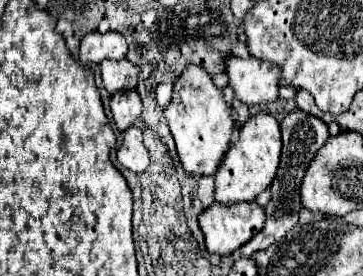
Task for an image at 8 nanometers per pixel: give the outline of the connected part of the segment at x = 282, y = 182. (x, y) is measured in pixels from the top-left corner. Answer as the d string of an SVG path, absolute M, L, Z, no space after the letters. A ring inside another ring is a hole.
M301 109L291 111L289 115L285 115L285 119L281 121L281 135L283 135L283 149L281 149L281 163L277 169L275 179L269 185L271 191L271 201L265 205L265 227L253 237L249 239L249 243L245 243L239 251L245 257L251 257L255 251L267 249L269 245L273 245L277 239L285 237L287 231L291 231L297 223L299 223L299 211L301 211L301 197L299 197L299 187L303 181L303 175L311 163L311 159L315 157L315 153L319 151L319 147L327 141L329 131L327 125L313 117L313 115L305 115Z

